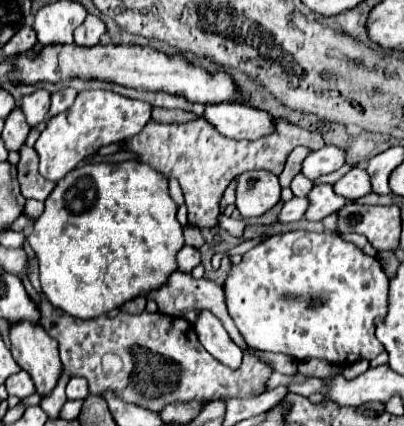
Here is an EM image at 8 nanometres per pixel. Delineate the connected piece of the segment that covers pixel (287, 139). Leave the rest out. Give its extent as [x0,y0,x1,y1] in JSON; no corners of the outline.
[125,118,325,228]

